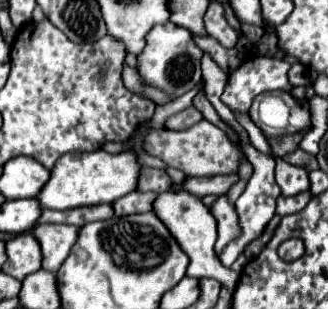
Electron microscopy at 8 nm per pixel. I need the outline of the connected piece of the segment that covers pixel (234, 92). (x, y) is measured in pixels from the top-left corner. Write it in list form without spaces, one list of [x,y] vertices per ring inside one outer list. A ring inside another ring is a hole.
[[[249,57],[241,63],[241,67],[229,75],[221,101],[229,105],[233,111],[249,111],[255,95],[273,89],[291,91],[291,83],[287,81],[289,63],[271,57]]]

